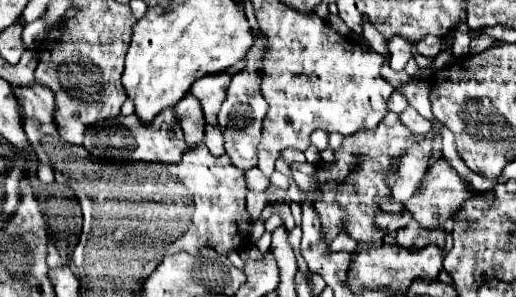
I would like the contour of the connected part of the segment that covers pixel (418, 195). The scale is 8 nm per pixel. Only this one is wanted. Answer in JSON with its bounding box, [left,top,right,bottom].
[403,159,471,217]

